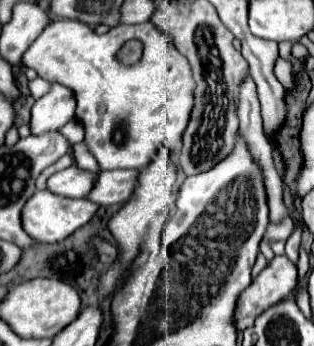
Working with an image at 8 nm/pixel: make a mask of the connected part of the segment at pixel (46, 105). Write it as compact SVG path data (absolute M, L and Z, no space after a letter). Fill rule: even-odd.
M52 82L52 90L32 106L32 134L40 136L50 130L60 130L64 124L74 120L74 110L76 100L72 96L72 90Z

